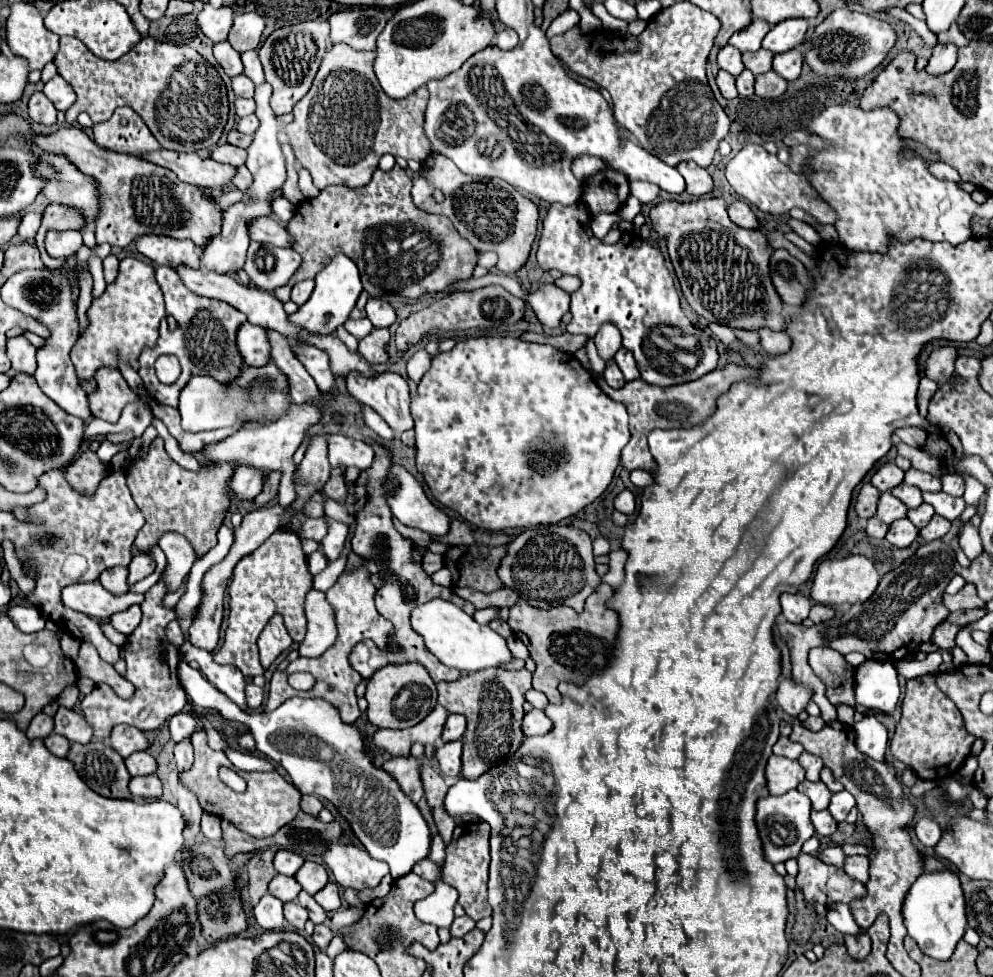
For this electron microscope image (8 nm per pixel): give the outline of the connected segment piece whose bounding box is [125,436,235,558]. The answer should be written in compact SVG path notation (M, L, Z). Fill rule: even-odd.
M157 436L147 458L129 464L125 470L131 496L147 520L135 538L135 548L151 554L151 548L165 532L177 532L191 542L199 558L205 556L217 544L217 530L229 506L227 482L233 474L233 468L235 466L231 464L209 464L199 472L189 472L169 458L163 448L163 440Z

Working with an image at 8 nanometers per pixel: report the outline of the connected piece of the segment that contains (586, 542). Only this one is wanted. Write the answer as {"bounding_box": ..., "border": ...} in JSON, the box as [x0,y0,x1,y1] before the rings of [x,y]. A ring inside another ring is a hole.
{"bounding_box":[499,526,601,612],"border":[[[541,526],[521,532],[507,550],[507,556],[501,560],[499,578],[503,584],[535,608],[553,608],[553,606],[571,606],[577,612],[583,610],[587,596],[591,596],[601,584],[599,574],[595,572],[591,538],[587,532],[573,526]]]}

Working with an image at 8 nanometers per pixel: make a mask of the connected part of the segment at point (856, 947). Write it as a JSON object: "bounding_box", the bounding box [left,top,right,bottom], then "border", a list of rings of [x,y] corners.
{"bounding_box":[845,932,871,960],"border":[[[863,932],[861,936],[845,936],[845,946],[847,946],[847,952],[861,960],[865,956],[869,956],[869,950],[871,950],[871,940],[869,936]]]}

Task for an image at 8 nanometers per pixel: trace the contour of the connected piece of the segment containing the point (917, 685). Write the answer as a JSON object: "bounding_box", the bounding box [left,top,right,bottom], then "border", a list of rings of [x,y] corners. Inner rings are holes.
{"bounding_box":[889,674,975,780],"border":[[[933,674],[911,678],[907,680],[905,688],[907,690],[901,704],[903,714],[889,746],[891,754],[913,768],[919,778],[943,780],[953,776],[969,756],[971,744],[975,742],[975,738],[969,736],[963,726],[961,712],[951,702],[951,698],[939,690]]]}

